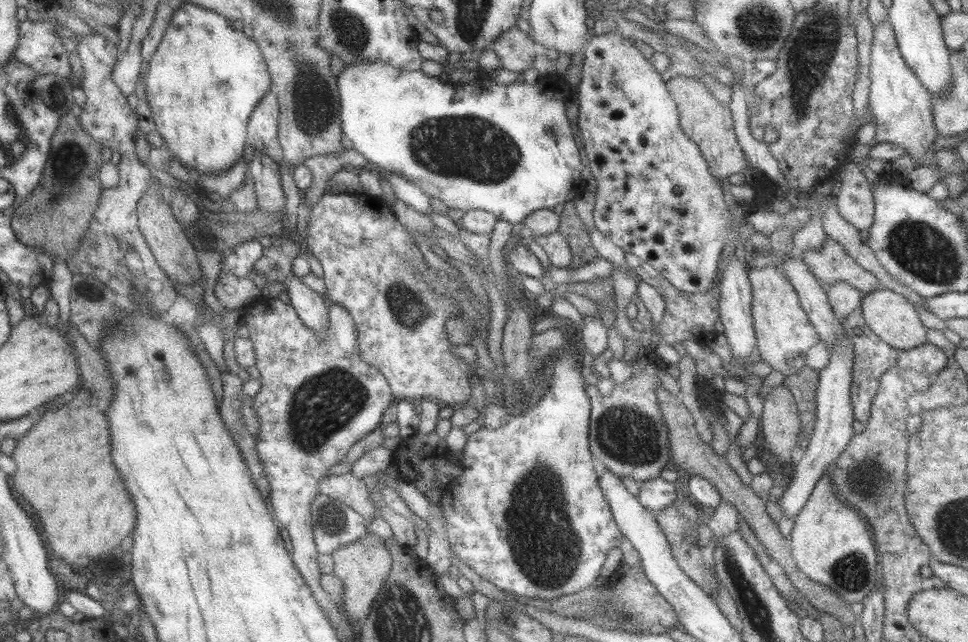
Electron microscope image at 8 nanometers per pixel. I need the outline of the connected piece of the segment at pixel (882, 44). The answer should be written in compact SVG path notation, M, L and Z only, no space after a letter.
M884 20L878 26L873 27L871 51L869 51L869 95L868 106L871 109L871 115L875 119L875 137L872 144L879 142L889 142L900 146L906 154L908 154L918 164L918 166L938 166L934 161L936 154L933 142L937 134L933 128L933 105L932 98L925 88L921 87L921 83L917 81L917 77L913 75L911 69L903 63L901 53L897 48L893 29L891 25Z

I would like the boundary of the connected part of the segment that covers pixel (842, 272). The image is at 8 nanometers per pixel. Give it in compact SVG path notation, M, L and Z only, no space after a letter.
M826 236L821 246L809 248L799 255L824 289L836 282L846 282L864 294L881 288L878 278L861 268L832 238Z

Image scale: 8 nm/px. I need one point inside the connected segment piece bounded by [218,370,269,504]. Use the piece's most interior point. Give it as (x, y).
(230, 406)

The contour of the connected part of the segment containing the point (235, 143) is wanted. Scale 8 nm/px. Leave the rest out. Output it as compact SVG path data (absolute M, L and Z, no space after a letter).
M183 2L172 14L148 65L144 83L147 105L156 127L154 138L163 140L164 146L189 173L219 174L229 170L242 158L251 111L271 89L270 77L255 41L231 28L229 20L220 14Z

